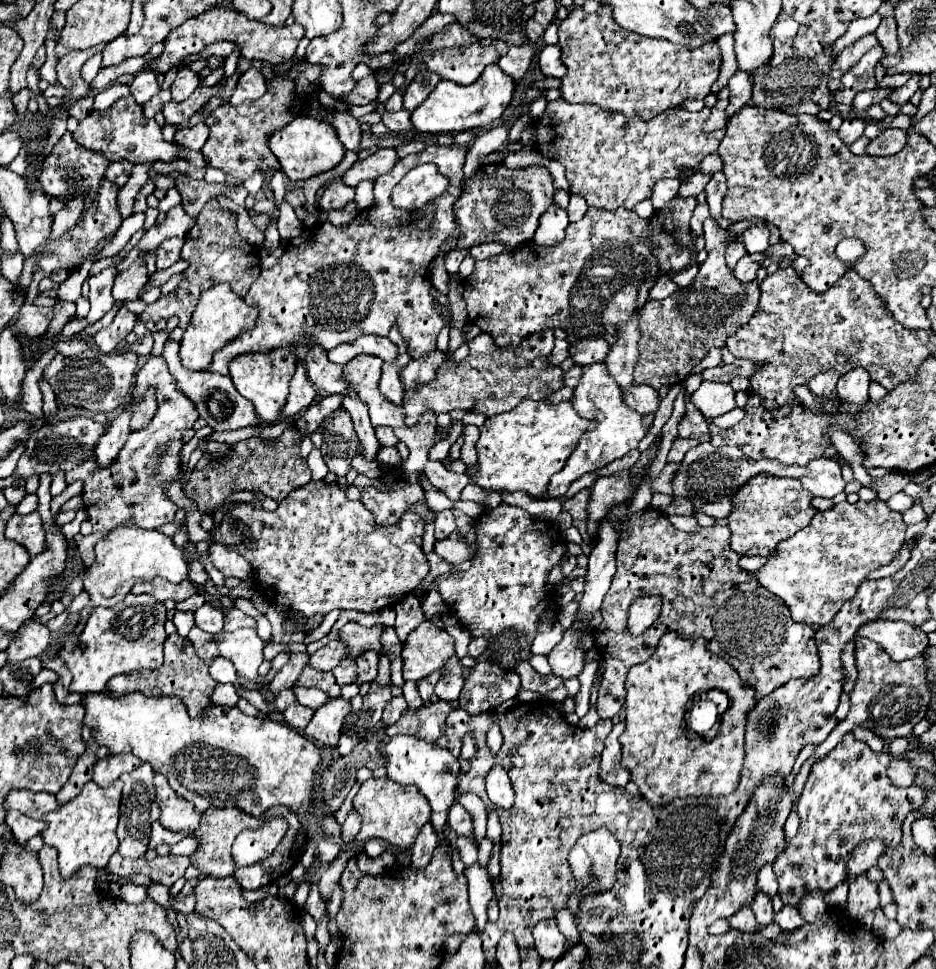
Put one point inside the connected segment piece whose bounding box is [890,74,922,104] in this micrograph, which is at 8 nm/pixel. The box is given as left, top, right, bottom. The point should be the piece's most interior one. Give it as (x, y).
(901, 95)

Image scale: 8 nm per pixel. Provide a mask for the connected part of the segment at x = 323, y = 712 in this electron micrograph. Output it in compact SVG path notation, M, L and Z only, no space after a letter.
M334 698L314 712L310 724L304 728L304 734L320 744L334 748L340 740L342 722L348 712L350 712L350 702L344 698Z

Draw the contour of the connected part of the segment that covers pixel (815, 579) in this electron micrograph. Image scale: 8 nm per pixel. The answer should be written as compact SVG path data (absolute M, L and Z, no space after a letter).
M840 502L832 510L816 512L804 530L778 542L768 562L754 576L768 592L786 602L792 620L808 626L824 626L856 596L872 570L890 564L898 556L904 542L906 524L902 522L902 514L890 510L886 502Z

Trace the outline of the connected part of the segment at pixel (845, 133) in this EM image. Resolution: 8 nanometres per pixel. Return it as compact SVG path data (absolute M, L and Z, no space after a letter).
M846 118L838 130L840 140L850 146L852 142L856 142L864 132L864 120L862 118Z

